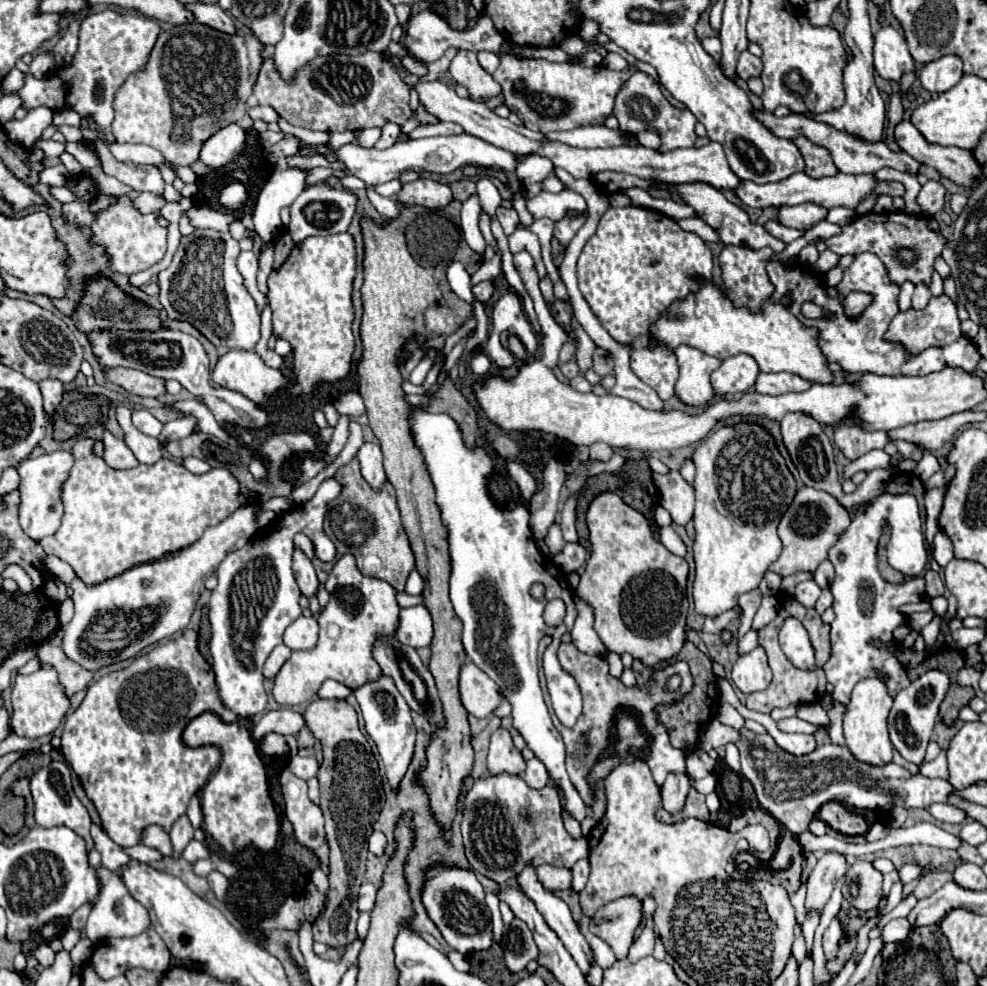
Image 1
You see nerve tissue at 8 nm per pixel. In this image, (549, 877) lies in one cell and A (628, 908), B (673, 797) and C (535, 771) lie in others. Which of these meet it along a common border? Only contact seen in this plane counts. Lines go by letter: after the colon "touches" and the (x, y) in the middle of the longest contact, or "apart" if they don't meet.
A: apart
B: apart
C: apart

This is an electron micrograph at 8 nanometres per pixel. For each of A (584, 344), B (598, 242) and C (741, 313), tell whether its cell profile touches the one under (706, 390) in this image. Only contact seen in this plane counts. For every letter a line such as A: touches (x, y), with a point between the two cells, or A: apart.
A: apart
B: touches (678, 372)
C: touches (699, 350)

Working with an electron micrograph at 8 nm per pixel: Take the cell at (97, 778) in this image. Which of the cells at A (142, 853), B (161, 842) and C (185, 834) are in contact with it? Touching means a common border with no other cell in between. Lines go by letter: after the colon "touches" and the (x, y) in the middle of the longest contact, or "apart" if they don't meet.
A: touches (130, 846)
B: touches (150, 824)
C: touches (175, 821)

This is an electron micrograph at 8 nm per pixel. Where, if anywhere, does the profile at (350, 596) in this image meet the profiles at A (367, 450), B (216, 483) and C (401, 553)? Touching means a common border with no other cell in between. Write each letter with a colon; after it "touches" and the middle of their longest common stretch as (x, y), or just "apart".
A: apart
B: apart
C: touches (370, 576)

